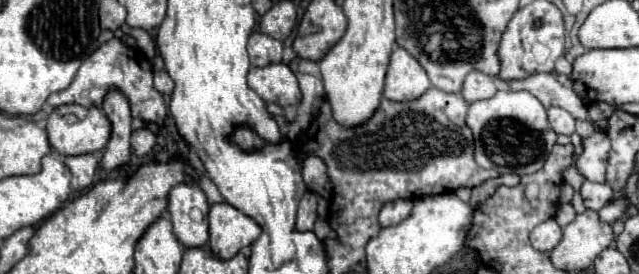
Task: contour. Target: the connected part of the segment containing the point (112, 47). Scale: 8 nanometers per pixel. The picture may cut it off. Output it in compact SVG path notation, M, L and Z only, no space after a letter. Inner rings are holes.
M115 37L107 41L105 45L101 45L89 59L85 59L73 83L63 91L53 93L47 99L47 103L51 107L59 107L65 103L77 103L83 107L101 107L105 93L111 89L121 89L125 95L129 95L133 117L141 117L143 121L155 121L157 125L163 125L167 109L165 109L161 93L153 87L153 69L151 69L149 59L143 55L143 51L131 49Z

